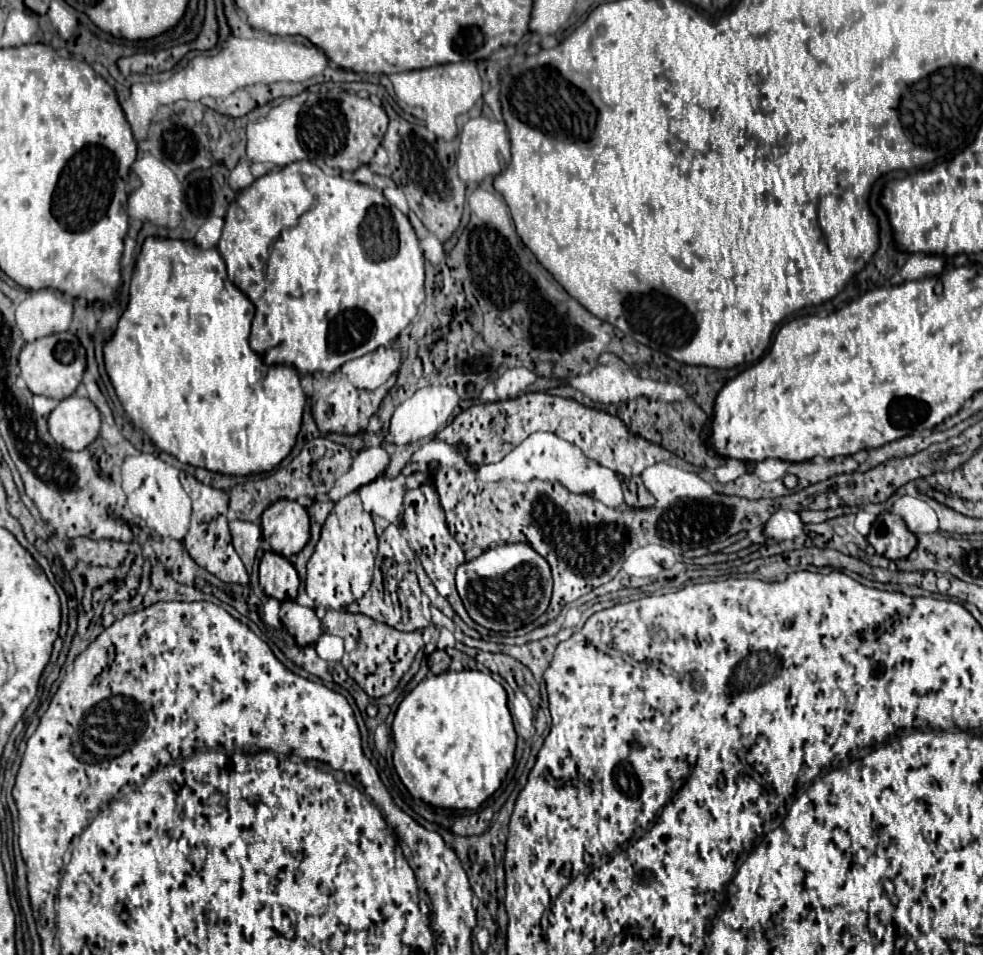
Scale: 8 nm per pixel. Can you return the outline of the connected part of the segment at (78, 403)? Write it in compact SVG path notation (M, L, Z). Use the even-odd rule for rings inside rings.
M69 396L49 416L49 432L53 440L65 450L85 450L97 440L101 416L89 398Z

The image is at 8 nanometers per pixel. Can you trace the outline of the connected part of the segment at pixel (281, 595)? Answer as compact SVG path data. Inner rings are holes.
M275 552L263 554L259 566L259 582L263 592L271 598L277 598L279 602L297 598L297 590L299 590L297 570L287 558Z

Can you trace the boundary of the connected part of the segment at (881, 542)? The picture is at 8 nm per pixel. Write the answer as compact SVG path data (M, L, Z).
M883 512L877 516L877 520L871 526L871 532L867 534L867 542L875 548L877 554L889 560L907 558L917 546L915 534L911 534L903 518L899 518L893 512Z

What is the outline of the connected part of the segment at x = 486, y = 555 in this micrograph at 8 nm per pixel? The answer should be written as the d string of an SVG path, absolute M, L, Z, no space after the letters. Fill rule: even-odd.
M503 544L503 546L495 546L495 548L487 548L481 556L463 562L457 568L457 592L463 600L465 610L469 612L469 616L481 624L487 630L493 632L513 632L521 626L531 624L535 618L539 618L551 600L551 570L549 564L543 556L539 556L533 548L529 548L527 544Z

